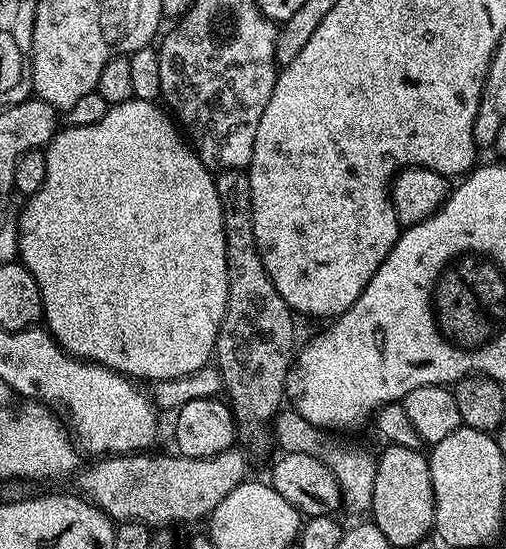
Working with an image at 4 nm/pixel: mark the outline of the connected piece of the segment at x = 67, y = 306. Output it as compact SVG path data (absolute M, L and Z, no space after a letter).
M129 99L126 103L114 103L108 108L109 111L102 119L97 119L94 123L85 123L82 127L69 127L58 130L44 148L46 159L46 176L38 191L24 200L25 208L22 209L21 215L16 216L17 221L17 254L19 262L28 269L31 277L35 277L35 281L39 285L39 293L41 294L41 305L43 308L43 323L50 335L57 340L57 344L62 347L69 355L74 355L76 359L87 359L90 363L98 363L104 367L110 367L112 371L118 371L120 375L128 375L134 381L142 381L141 379L153 379L152 381L160 381L162 379L178 379L187 373L195 373L200 371L214 358L215 348L217 346L217 334L221 328L221 322L225 316L225 306L227 305L227 293L229 292L229 278L227 277L227 249L225 248L225 234L223 233L223 208L219 205L219 193L217 192L217 181L214 172L203 165L203 161L199 161L197 152L183 138L182 132L179 130L178 124L160 106L157 108L156 102L147 99Z

